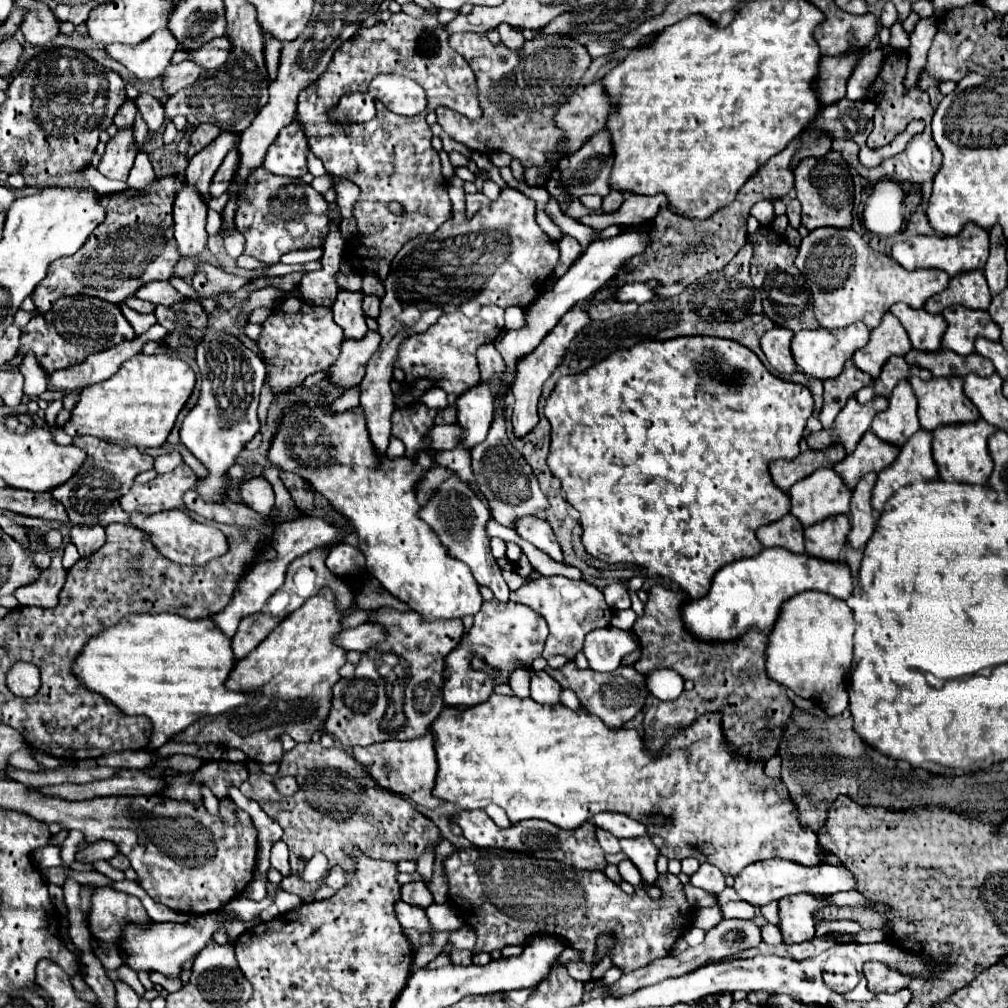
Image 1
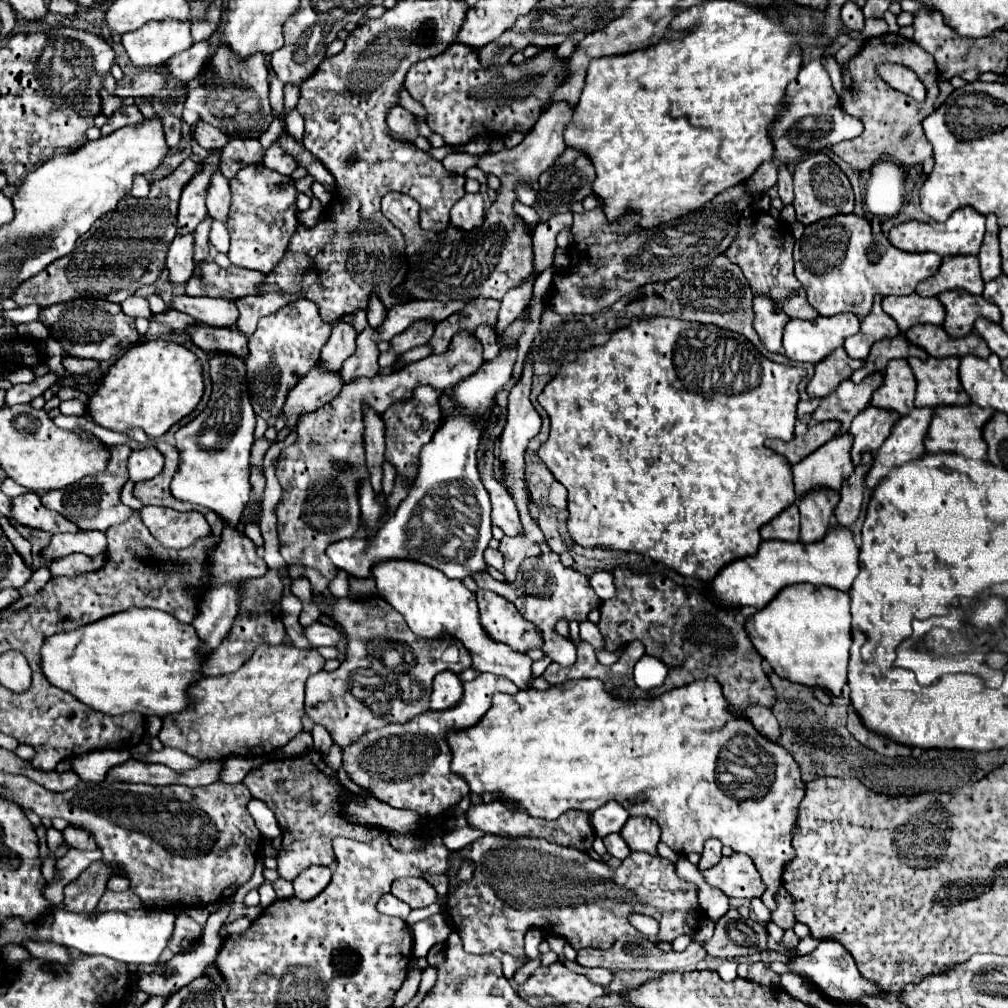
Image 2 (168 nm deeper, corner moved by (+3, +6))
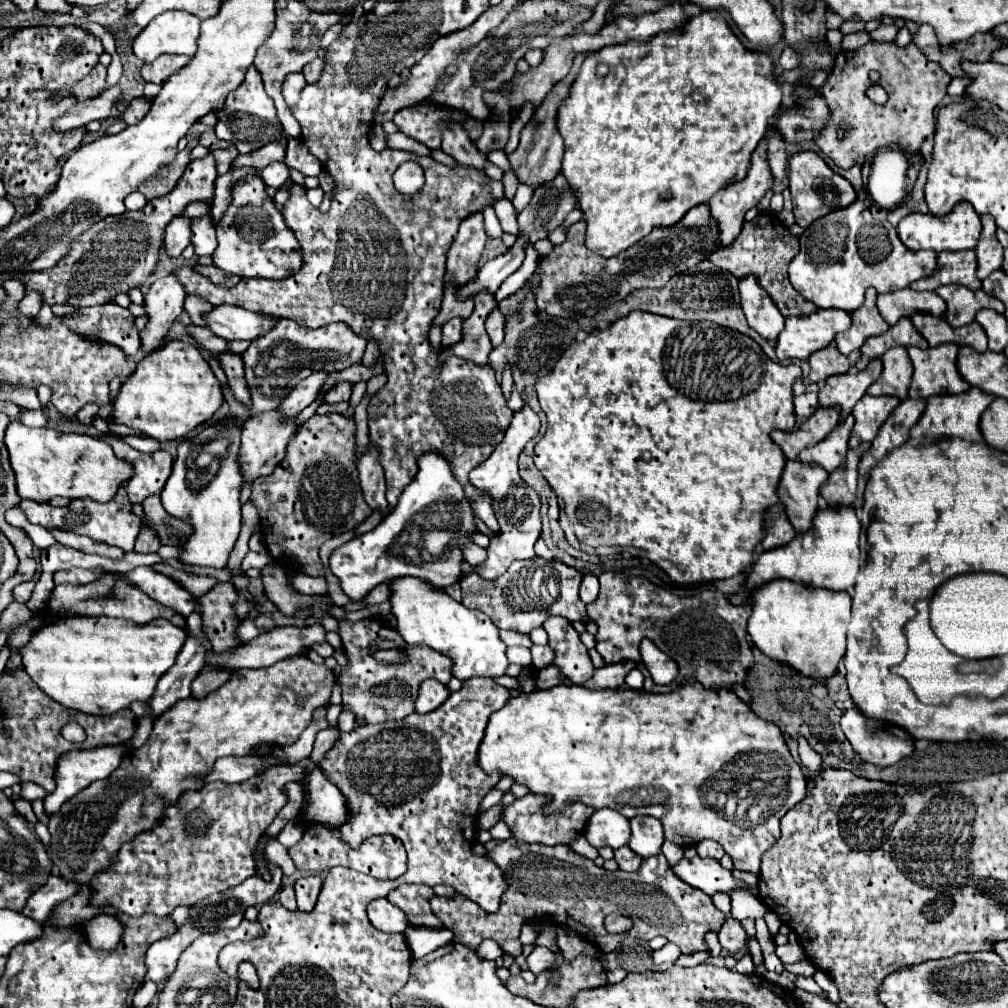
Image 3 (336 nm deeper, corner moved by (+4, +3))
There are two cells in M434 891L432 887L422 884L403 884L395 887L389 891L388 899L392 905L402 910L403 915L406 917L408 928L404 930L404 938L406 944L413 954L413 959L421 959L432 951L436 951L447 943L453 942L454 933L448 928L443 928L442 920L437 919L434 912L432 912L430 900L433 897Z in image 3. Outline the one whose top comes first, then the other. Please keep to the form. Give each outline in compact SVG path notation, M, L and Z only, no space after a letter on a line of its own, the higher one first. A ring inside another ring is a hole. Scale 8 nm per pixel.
M403 884L389 891L385 899L402 910L408 926L441 929L442 920L437 919L430 904L433 895L433 888L428 885Z
M411 927L404 930L406 944L413 959L421 959L447 943L453 942L454 933L448 928L429 929L429 927Z

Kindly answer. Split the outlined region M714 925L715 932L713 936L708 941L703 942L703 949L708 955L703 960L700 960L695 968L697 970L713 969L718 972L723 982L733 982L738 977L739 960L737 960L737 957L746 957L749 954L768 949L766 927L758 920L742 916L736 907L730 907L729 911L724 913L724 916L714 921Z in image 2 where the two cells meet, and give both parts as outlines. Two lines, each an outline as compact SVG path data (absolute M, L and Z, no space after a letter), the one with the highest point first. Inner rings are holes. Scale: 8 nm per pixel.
M730 907L714 925L713 936L703 942L703 949L711 957L735 959L768 949L765 925L742 916L736 907Z
M709 955L705 956L703 960L700 960L698 964L696 964L697 970L710 970L713 969L718 972L719 977L723 980L723 982L729 983L733 982L735 978L737 978L737 968L738 968L739 960L737 957L734 959L727 958L719 958L719 957L711 957Z

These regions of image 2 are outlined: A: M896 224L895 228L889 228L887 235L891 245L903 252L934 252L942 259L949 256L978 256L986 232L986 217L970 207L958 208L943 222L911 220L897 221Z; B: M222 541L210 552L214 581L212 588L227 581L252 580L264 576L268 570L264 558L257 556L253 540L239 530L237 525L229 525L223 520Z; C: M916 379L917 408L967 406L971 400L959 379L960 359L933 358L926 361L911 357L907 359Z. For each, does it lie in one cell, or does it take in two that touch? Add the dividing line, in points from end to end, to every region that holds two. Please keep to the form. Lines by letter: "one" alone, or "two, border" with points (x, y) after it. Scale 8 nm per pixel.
A: one
B: one
C: one

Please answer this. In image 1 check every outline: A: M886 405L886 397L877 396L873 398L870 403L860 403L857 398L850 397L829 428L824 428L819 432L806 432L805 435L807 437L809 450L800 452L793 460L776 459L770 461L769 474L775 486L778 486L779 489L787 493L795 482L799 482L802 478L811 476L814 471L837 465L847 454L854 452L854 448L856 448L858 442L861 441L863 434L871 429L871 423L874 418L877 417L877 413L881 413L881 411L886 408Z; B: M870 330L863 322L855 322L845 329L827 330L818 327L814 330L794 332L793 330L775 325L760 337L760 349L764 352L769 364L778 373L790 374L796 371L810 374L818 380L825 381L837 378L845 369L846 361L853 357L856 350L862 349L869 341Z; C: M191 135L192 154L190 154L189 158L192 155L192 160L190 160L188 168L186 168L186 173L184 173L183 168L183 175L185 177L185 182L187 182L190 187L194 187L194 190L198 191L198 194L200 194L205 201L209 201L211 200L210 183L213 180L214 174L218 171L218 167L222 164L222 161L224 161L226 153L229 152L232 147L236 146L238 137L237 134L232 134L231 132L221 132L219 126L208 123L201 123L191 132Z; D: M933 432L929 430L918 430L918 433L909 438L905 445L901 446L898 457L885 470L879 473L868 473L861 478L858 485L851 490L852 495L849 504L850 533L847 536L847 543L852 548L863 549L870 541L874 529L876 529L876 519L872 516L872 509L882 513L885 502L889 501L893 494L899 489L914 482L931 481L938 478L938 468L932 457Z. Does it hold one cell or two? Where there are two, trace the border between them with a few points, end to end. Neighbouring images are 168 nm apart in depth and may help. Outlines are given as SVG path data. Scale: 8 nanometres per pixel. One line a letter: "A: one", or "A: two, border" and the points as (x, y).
A: two, border (809, 449), (824, 449), (830, 445), (839, 444), (847, 453)
B: two, border (795, 332), (791, 338), (789, 350), (798, 369)
C: two, border (221, 132), (202, 149), (192, 152)
D: two, border (877, 473), (870, 499), (872, 508)

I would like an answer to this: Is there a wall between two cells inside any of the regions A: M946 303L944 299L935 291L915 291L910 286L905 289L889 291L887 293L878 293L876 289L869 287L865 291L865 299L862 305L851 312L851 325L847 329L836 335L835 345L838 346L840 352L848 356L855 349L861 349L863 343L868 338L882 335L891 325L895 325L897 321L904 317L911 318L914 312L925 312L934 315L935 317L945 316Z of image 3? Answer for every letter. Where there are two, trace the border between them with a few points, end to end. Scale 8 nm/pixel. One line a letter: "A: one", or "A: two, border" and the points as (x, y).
A: two, border (879, 293), (875, 301), (877, 310), (890, 325)

